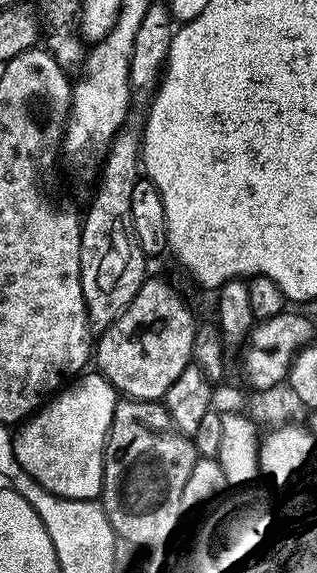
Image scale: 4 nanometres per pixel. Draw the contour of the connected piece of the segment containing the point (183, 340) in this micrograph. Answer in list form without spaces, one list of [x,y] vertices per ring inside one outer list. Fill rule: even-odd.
[[[145,279],[144,284],[134,294],[134,302],[126,306],[126,310],[107,329],[99,333],[94,344],[94,368],[101,376],[105,376],[121,397],[139,401],[163,401],[166,390],[178,382],[178,374],[186,370],[192,363],[192,347],[198,329],[196,316],[188,309],[186,301],[172,284],[164,280]]]

